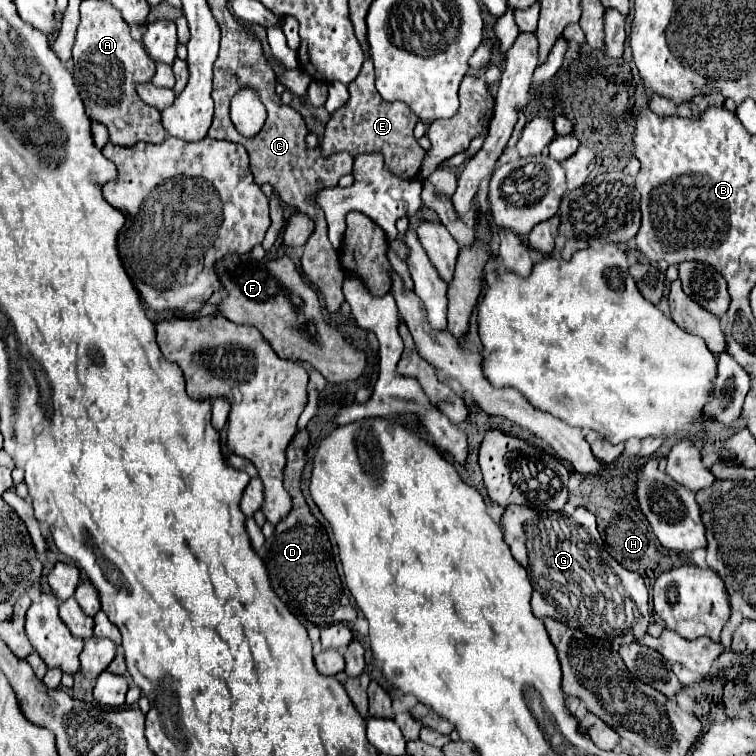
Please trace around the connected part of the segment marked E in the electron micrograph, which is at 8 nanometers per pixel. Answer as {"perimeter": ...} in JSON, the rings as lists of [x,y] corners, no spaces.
{"perimeter":[[[365,58],[363,70],[359,78],[349,84],[349,102],[345,108],[339,108],[327,122],[321,152],[325,156],[337,152],[349,152],[351,156],[365,154],[365,152],[381,152],[385,158],[385,166],[399,178],[413,180],[419,174],[425,150],[417,144],[413,136],[413,128],[417,124],[417,116],[405,106],[403,102],[385,102],[375,90],[373,82],[373,66],[369,58]]]}

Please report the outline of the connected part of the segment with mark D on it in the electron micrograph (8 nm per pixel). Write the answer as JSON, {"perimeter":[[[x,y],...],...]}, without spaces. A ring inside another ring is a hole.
{"perimeter":[[[301,430],[297,438],[287,448],[287,464],[283,474],[283,486],[291,494],[291,512],[275,526],[271,538],[265,540],[267,564],[271,588],[279,594],[283,604],[301,620],[313,622],[317,626],[329,626],[337,622],[353,622],[357,618],[355,608],[349,606],[347,596],[341,590],[341,580],[331,556],[331,542],[323,526],[309,512],[309,506],[301,494],[301,472],[305,466],[305,446],[309,442],[309,432]]]}

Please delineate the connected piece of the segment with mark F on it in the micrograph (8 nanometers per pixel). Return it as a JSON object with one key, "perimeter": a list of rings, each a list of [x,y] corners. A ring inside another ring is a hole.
{"perimeter":[[[227,254],[225,258],[221,258],[215,264],[215,272],[223,284],[223,290],[227,292],[227,296],[221,300],[221,304],[217,306],[217,312],[221,316],[225,316],[227,320],[235,322],[235,324],[245,324],[245,326],[253,326],[261,332],[261,336],[271,344],[271,348],[275,350],[275,354],[279,358],[291,360],[291,362],[309,362],[317,372],[321,372],[325,376],[327,382],[331,384],[341,384],[341,382],[349,382],[349,380],[357,380],[361,376],[365,376],[365,366],[367,366],[367,354],[355,346],[351,346],[343,334],[337,330],[335,324],[325,322],[323,316],[323,306],[319,302],[319,296],[315,290],[311,290],[311,286],[301,278],[295,262],[289,256],[283,258],[263,258],[263,260],[253,260],[251,254]],[[313,320],[315,328],[317,328],[317,336],[319,340],[313,342],[311,338],[305,338],[305,322]]]}

